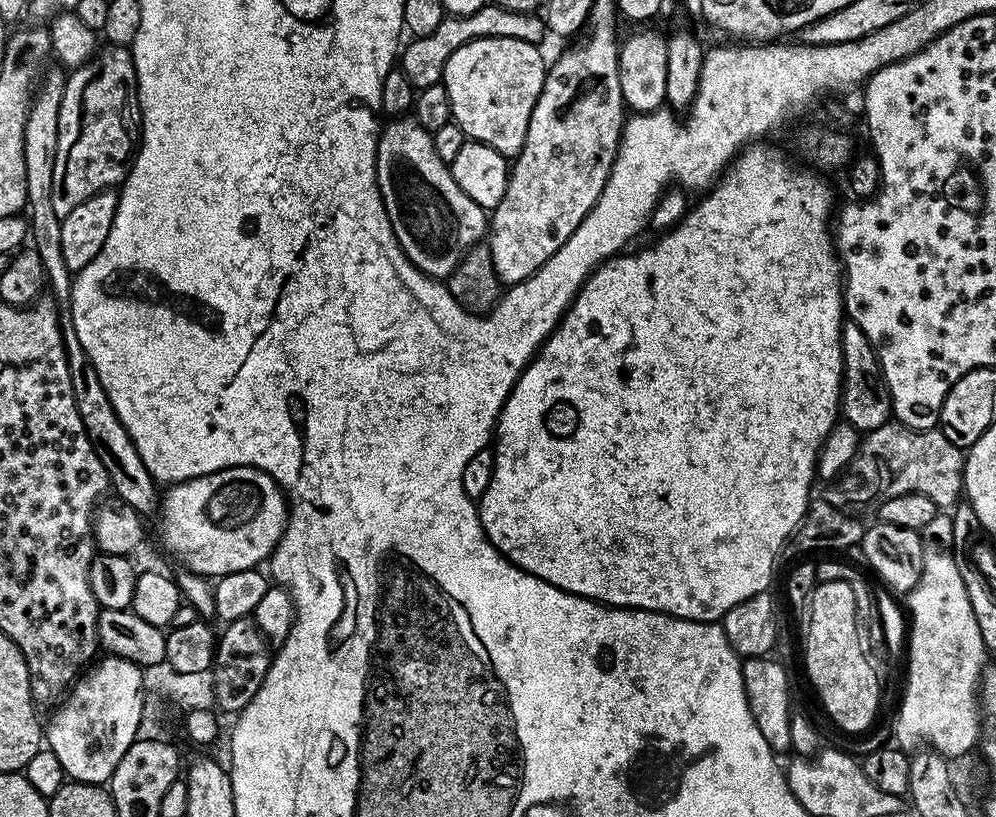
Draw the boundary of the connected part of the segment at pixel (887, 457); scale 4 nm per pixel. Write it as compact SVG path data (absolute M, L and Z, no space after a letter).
M889 422L878 426L878 430L863 433L854 458L843 472L827 485L822 492L823 499L828 500L833 507L847 514L862 514L868 507L879 505L881 500L898 498L898 494L926 494L930 502L934 502L937 510L948 510L961 499L964 490L965 449L954 446L950 438L941 432L939 427L918 430L907 428L899 422Z

